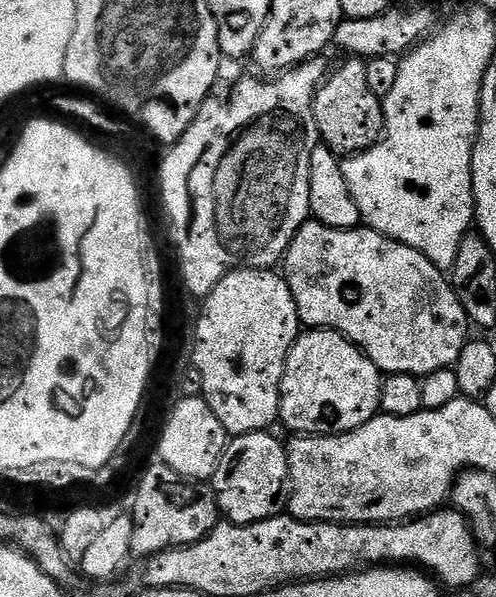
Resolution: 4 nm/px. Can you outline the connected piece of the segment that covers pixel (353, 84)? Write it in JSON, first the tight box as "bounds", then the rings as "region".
{"bounds":[315,56,383,156],"region":[[[354,56],[343,61],[347,62],[336,70],[334,67],[315,94],[315,119],[322,145],[340,156],[350,156],[363,153],[383,137],[383,104],[369,88],[365,77],[366,61]]]}

